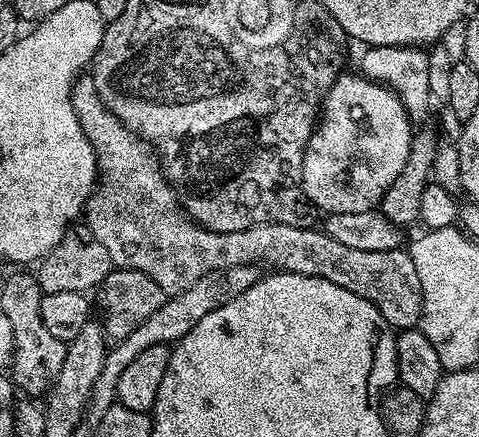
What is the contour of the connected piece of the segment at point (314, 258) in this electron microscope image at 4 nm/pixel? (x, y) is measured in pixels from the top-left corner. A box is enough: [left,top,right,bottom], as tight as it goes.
[71,75,423,331]

